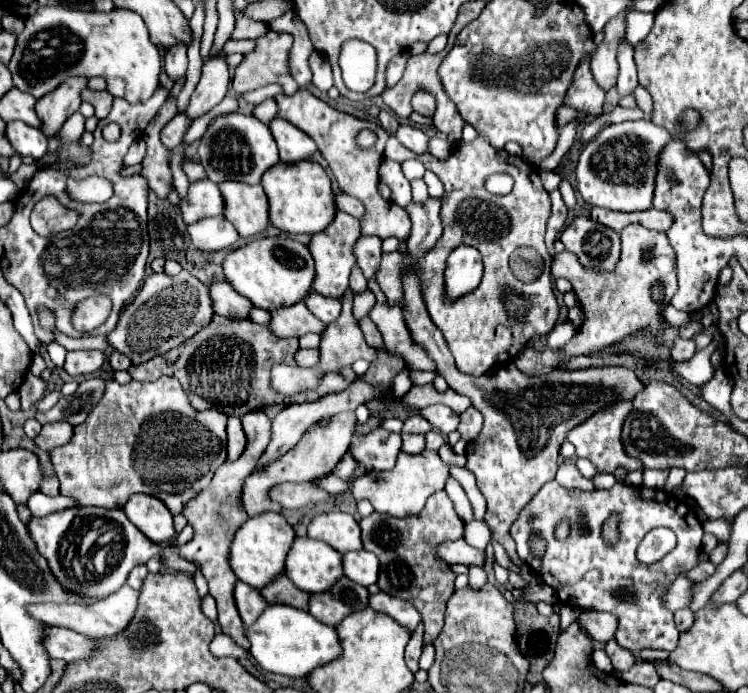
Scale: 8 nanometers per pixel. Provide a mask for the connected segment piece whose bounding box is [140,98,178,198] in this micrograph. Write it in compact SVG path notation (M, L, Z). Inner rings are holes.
M176 98L166 100L166 104L160 108L160 112L154 116L154 120L144 130L146 140L146 156L142 160L140 174L148 180L150 190L158 198L168 198L168 192L172 190L172 170L170 170L170 150L160 144L160 128L176 114Z

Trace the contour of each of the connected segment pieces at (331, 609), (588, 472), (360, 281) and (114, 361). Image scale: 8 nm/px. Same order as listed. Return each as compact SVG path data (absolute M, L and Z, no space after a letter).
M344 578L332 586L332 592L310 596L310 614L328 626L338 626L348 614L368 608L368 590Z
M579 458L576 460L575 465L576 468L582 472L582 476L586 476L586 478L590 478L590 480L598 473L597 468L588 459Z
M360 268L352 270L352 280L350 280L350 288L352 288L352 292L354 292L354 294L368 290L368 280L366 280L366 278L364 278L364 274L360 272Z
M114 352L114 354L108 358L108 362L110 362L110 366L112 366L114 370L128 370L128 368L132 366L130 358L124 356L124 354L120 354L120 352Z

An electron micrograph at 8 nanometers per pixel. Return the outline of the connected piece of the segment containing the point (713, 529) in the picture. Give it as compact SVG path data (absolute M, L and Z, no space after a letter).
M726 519L708 520L702 525L704 532L714 533L718 542L728 542L732 525Z

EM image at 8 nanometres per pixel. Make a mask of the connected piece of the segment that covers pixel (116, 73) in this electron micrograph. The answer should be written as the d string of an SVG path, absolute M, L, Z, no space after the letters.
M64 6L40 8L26 20L24 32L18 36L14 56L8 64L14 84L18 90L40 98L52 88L60 86L68 76L104 76L108 80L108 92L120 96L132 104L148 100L160 86L160 50L150 42L148 28L140 14L124 8L114 8L112 12L80 12Z

